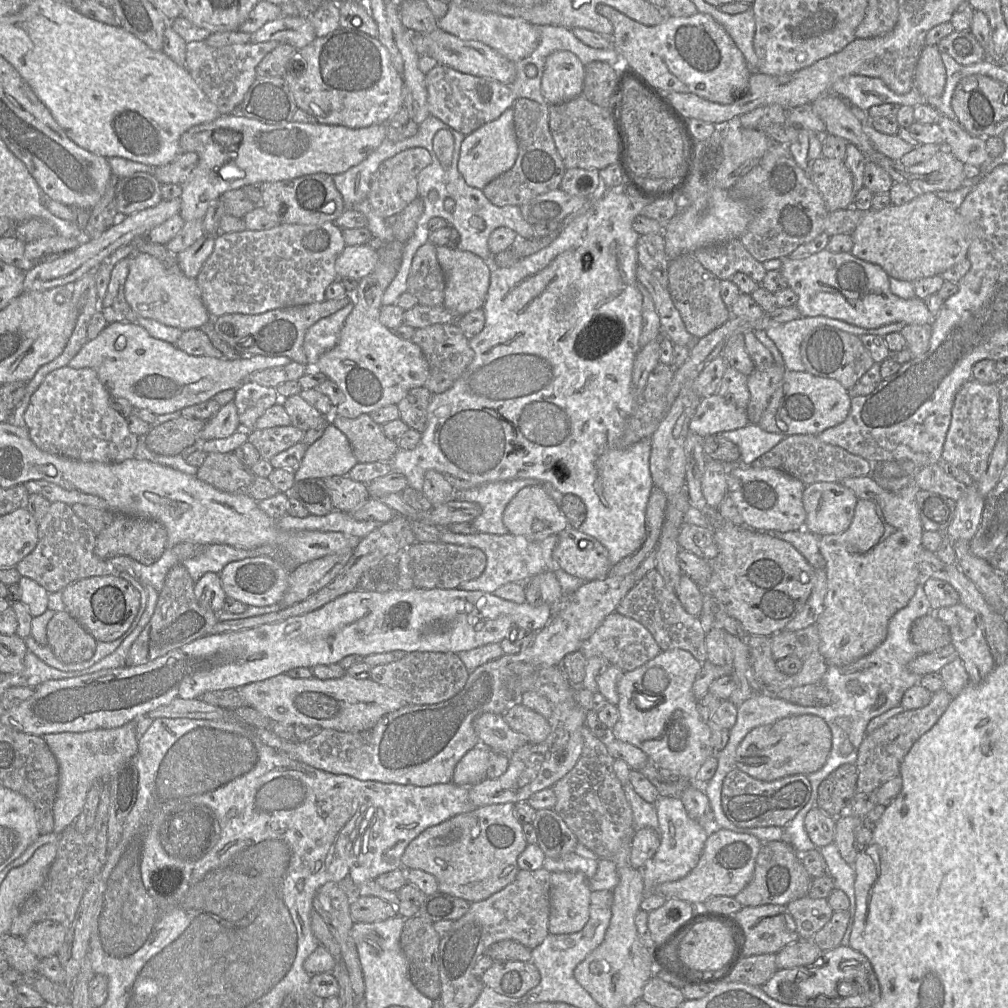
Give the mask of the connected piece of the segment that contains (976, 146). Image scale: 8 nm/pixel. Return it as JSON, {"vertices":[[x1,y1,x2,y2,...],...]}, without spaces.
{"vertices":[[941,114,938,126,945,141,944,147,964,165,982,166,990,158,986,149,986,139,977,138,967,133,956,121,949,120]]}

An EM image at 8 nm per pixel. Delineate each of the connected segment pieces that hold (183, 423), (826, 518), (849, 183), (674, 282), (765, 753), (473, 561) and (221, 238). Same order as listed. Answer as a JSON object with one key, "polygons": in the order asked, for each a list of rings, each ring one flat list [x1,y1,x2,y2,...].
{"polygons":[[[179,417,165,423,154,425,147,433,147,448,160,455,176,456,193,445,199,438,206,421,197,418]],[[841,483,806,485,802,496,806,512,804,528,817,536,844,532,853,520,858,500,854,492]],[[820,157,811,164,808,175,830,213,853,205,853,178,844,161]],[[684,254,669,261,668,290,686,330,696,339,707,336,732,317,730,308,721,297,721,280,704,268,692,254]],[[809,714,790,716,752,729,736,749,735,767,765,782,797,774,807,775,825,764,831,747,831,731,823,719]],[[415,542,408,547,413,568,415,588,456,589,461,583,481,575,486,566,486,556,478,548,442,542]],[[334,222,317,225,281,223,267,230,219,233,214,250,196,277,201,298,212,318,224,314,261,314,270,310,323,302,327,287,339,279,335,262,346,247,341,228]]]}

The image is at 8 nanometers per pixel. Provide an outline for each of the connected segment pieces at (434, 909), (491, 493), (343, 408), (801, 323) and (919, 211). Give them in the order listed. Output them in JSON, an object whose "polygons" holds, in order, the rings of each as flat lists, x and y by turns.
{"polygons":[[[443,892,426,896,419,909,419,915,431,923,442,920,458,920,470,908,470,902,463,898,455,897]],[[534,478,486,483,475,488,456,491,454,499,475,502,480,505,482,512,472,521,478,532,503,535,509,533,503,523,505,507,521,489,530,485,539,485,544,488,560,506,563,494,553,488,551,484]],[[418,197,399,214,386,219,394,239,377,250,376,266,359,280,354,293,356,303,344,322,337,344,323,353,316,364,344,394,344,401,334,409,340,416,357,418,390,404,397,405,411,389,423,387,429,376,429,365,420,346,398,337,380,321,383,294,401,266,405,243,413,236,423,211,423,200]],[[825,316,800,317,784,324,770,327,766,330,768,337,775,343,784,360,787,371,803,372,805,366,801,358,801,344,804,338,813,329,822,326,831,326,844,332,856,335,877,335,886,337,890,333,900,332,907,324,898,322,879,328,861,328,842,320]],[[935,193,918,195,912,202,862,215,851,233,851,254,880,266,890,278,914,283,923,278,941,275,967,259,969,242,965,221,959,212]]]}

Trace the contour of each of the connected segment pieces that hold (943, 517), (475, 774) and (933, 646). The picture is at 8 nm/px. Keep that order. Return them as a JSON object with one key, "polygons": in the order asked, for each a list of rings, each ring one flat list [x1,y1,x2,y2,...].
{"polygons":[[[922,489,917,493,916,501,923,529,945,533,954,520,956,501]],[[479,744,469,750,455,766,452,782,470,787,486,778,492,750]],[[934,612,916,619,910,630,911,640,919,653,931,653,951,643,949,627]]]}

